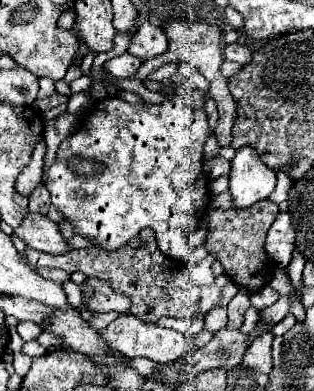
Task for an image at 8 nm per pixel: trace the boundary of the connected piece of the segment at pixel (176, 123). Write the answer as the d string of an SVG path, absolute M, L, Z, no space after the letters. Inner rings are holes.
M176 83L178 91L170 101L162 105L130 105L120 97L108 97L98 101L90 115L84 117L82 127L70 133L58 147L58 163L54 163L48 171L48 191L52 197L52 205L64 215L68 223L72 223L74 233L92 241L94 247L104 251L116 251L126 245L132 237L140 233L144 227L152 227L158 239L158 245L168 257L190 261L192 247L188 243L188 235L196 229L206 207L210 203L208 177L202 173L202 151L208 139L208 117L204 113L204 93L188 91L180 83ZM72 155L82 155L86 159L102 161L106 171L100 177L76 179L68 169L68 161Z

